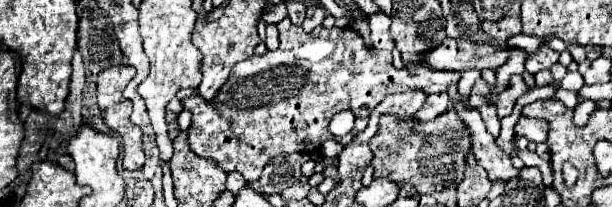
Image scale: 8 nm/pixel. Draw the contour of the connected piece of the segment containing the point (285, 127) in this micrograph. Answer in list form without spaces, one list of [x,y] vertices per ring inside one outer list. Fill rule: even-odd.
[[[292,25],[280,33],[280,47],[276,51],[266,51],[260,57],[252,55],[244,63],[236,63],[214,103],[200,95],[184,99],[184,107],[192,111],[192,125],[188,129],[190,149],[204,159],[214,159],[226,173],[238,171],[248,183],[254,183],[272,157],[294,151],[312,153],[324,141],[334,139],[328,123],[336,113],[350,109],[356,115],[354,129],[346,137],[336,137],[336,141],[348,145],[366,129],[370,111],[386,95],[414,89],[428,95],[442,93],[458,85],[462,77],[456,71],[436,71],[430,67],[416,67],[416,75],[410,75],[410,69],[410,65],[396,69],[390,51],[370,55],[364,37],[354,29],[316,27],[316,31],[304,33],[302,27]]]

